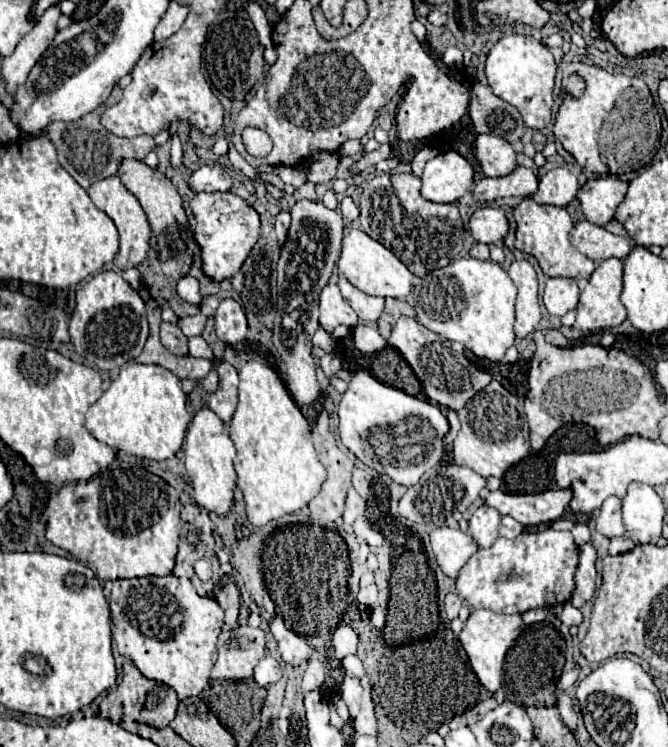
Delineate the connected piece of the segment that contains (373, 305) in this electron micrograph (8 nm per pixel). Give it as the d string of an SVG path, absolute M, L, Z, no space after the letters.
M339 277L337 287L341 289L343 299L353 307L353 311L357 313L359 319L363 319L363 321L377 321L379 319L383 305L385 305L385 301L381 297L371 297L371 295L361 293L345 277Z

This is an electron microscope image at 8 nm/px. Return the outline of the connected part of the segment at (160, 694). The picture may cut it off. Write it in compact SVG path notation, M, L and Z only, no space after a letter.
M157 683L153 691L147 695L145 707L141 711L141 719L143 723L155 729L163 729L173 721L177 705L179 705L179 699L175 691L163 683Z

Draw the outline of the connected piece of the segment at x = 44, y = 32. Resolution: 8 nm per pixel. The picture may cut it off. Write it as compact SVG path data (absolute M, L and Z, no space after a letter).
M55 5L49 7L43 13L43 17L37 21L33 31L27 33L19 41L15 51L9 57L1 59L1 75L3 75L3 81L5 81L5 91L9 95L17 93L17 89L27 81L27 75L33 69L33 65L41 59L43 51L51 45L51 41L57 33L55 25L57 25L59 15L61 13Z

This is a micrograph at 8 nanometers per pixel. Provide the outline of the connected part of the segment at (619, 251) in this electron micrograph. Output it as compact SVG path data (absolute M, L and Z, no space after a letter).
M579 221L575 225L571 243L593 261L603 261L609 257L617 257L623 261L631 251L631 243L625 237L613 235L605 227L589 221Z

